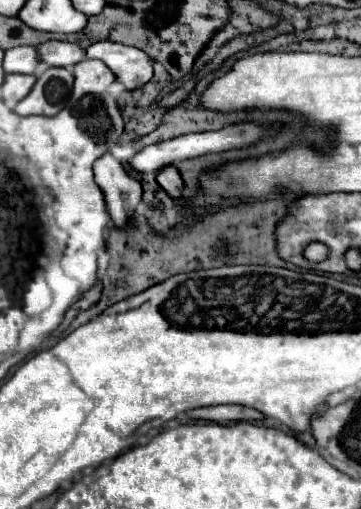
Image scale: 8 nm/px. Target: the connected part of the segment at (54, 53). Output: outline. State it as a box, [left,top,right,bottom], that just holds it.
[37,40,85,68]

